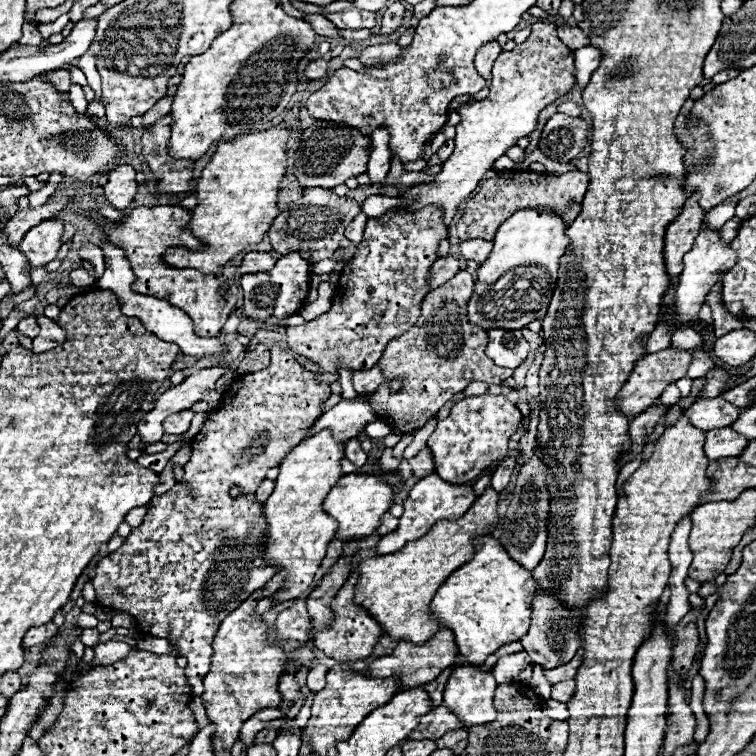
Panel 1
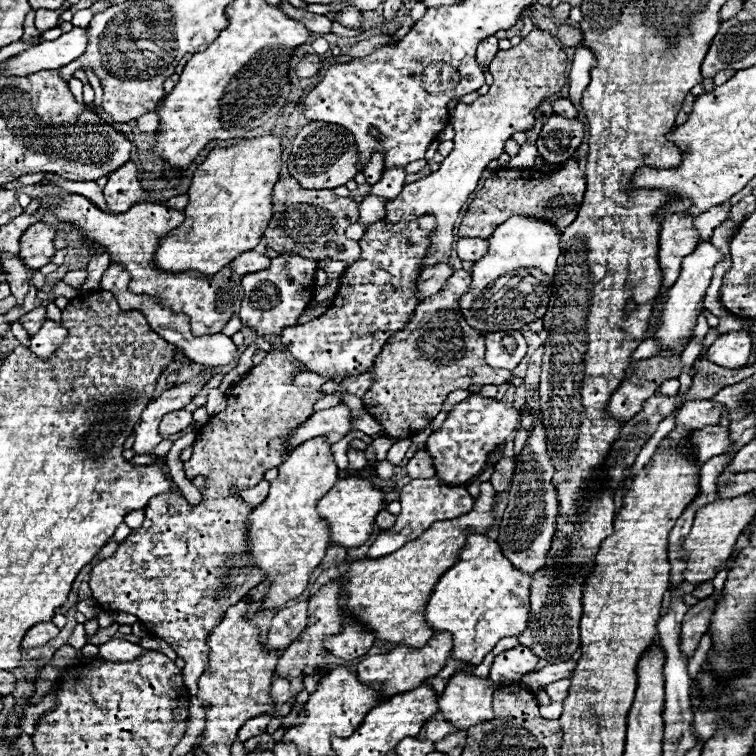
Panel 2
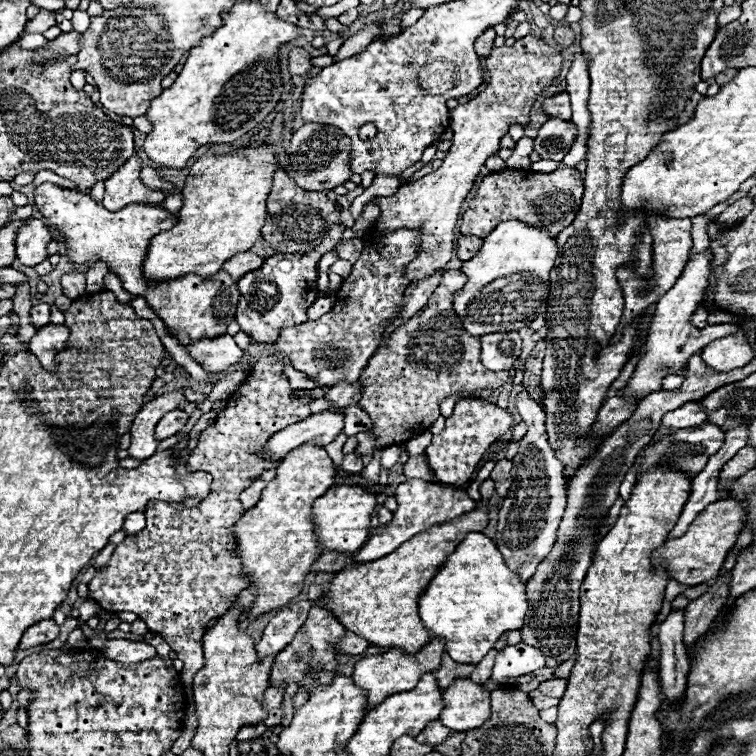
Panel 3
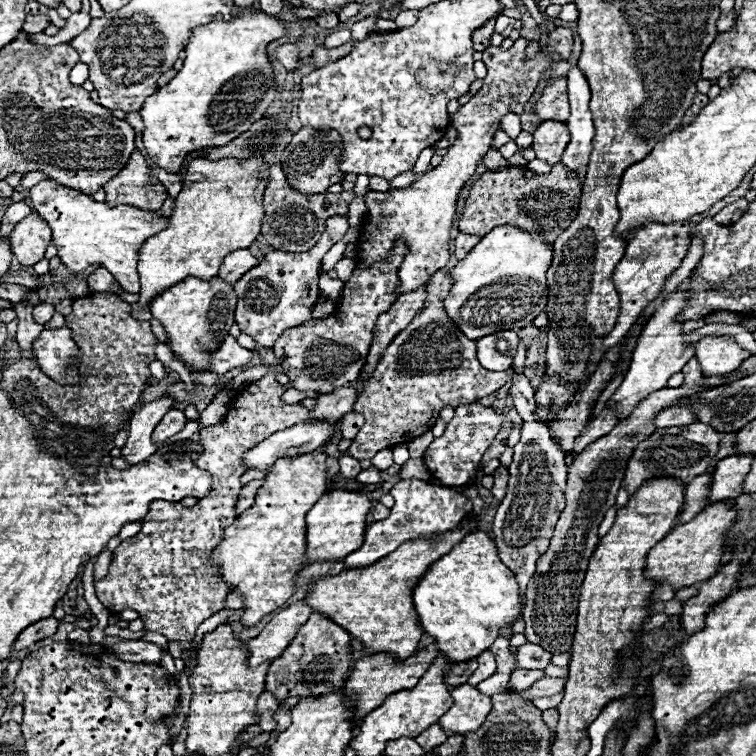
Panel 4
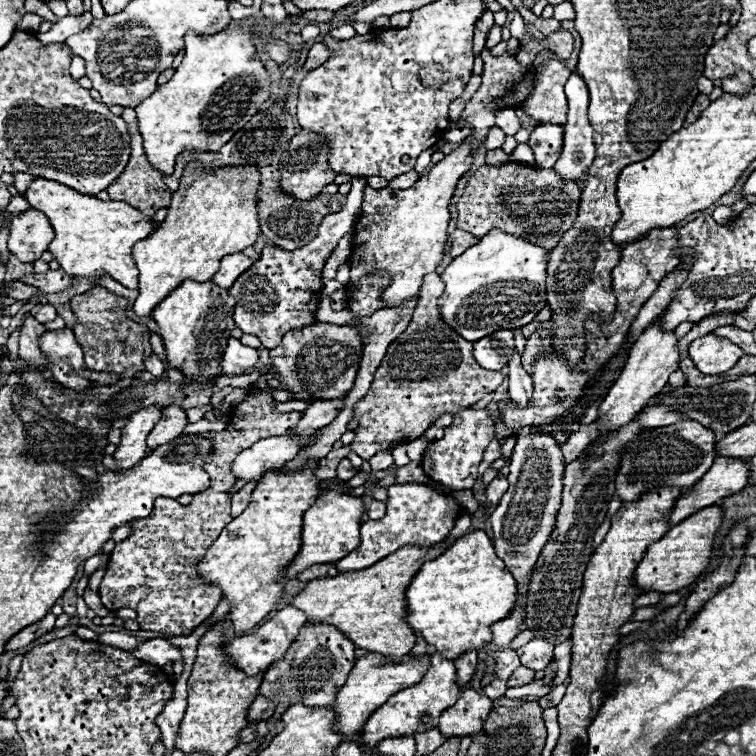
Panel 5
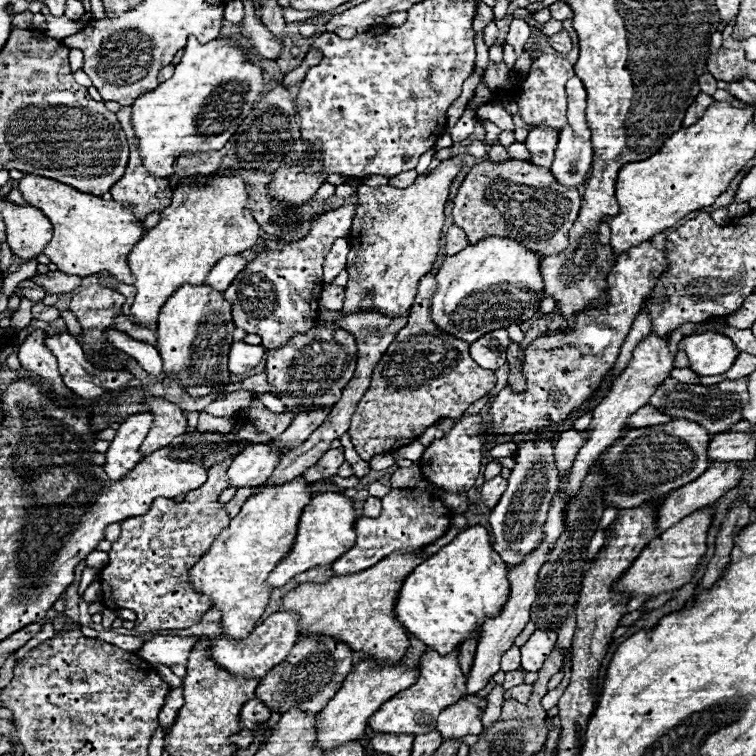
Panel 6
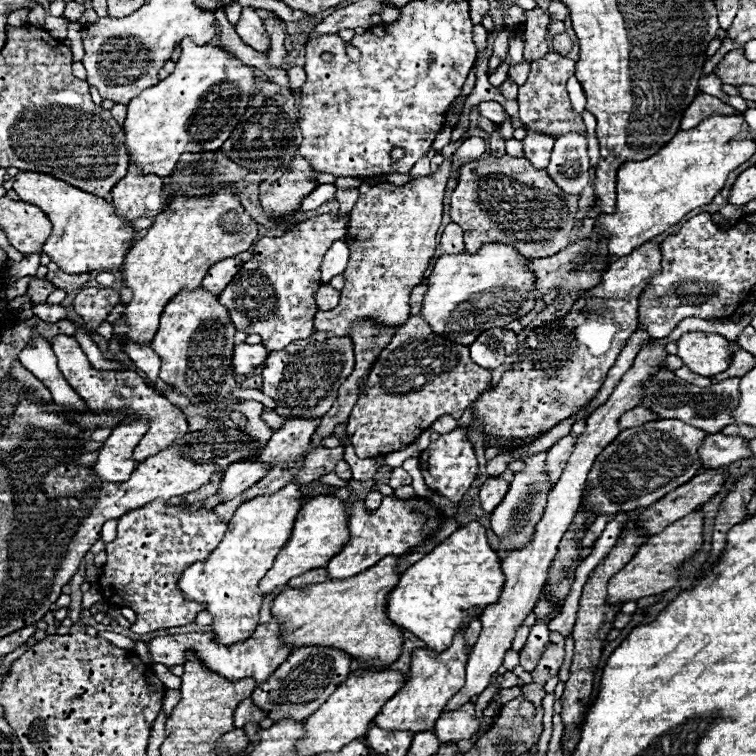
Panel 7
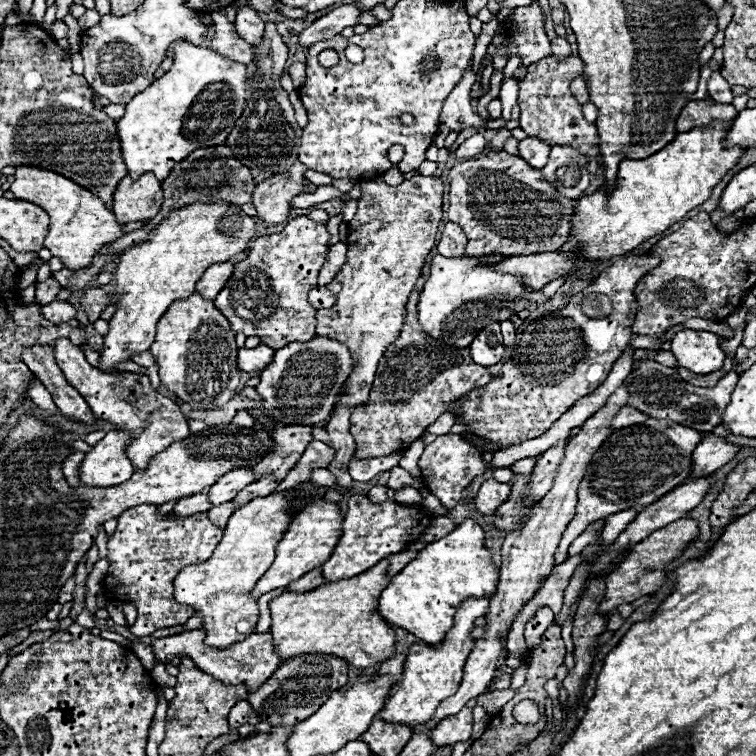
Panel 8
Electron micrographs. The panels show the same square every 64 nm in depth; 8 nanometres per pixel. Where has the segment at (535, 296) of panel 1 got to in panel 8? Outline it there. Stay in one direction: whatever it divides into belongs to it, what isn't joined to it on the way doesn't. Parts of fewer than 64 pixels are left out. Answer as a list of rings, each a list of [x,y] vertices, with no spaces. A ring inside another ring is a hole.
[[[494,252],[472,258],[448,258],[436,254],[432,258],[430,278],[418,298],[418,320],[432,338],[456,348],[468,348],[468,344],[474,340],[474,336],[478,336],[482,328],[486,328],[486,324],[510,320],[520,310],[530,306],[530,300],[524,296],[528,286],[524,284],[522,276],[496,272],[490,268],[494,260],[502,260],[502,254]]]

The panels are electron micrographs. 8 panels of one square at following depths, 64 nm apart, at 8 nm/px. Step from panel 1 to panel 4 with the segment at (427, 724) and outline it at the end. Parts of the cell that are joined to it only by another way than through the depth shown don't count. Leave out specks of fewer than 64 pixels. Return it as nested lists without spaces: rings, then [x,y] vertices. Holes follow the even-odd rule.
[[[432,724],[430,728],[426,728],[426,732],[422,732],[420,736],[416,736],[416,742],[424,748],[424,750],[432,750],[438,744],[442,744],[448,738],[446,732],[442,732],[442,728],[438,728],[438,724]]]

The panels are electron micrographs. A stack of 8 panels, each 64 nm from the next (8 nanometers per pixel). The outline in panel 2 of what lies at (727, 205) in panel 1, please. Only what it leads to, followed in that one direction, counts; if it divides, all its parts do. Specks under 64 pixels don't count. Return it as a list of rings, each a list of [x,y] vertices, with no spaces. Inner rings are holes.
[[[722,204],[710,208],[708,212],[704,212],[704,214],[700,214],[700,216],[696,216],[694,226],[696,226],[696,230],[700,232],[700,238],[702,238],[702,240],[708,240],[708,238],[712,236],[712,232],[714,232],[722,222],[728,220],[728,216],[730,216],[730,208],[726,208],[726,206],[722,206]]]

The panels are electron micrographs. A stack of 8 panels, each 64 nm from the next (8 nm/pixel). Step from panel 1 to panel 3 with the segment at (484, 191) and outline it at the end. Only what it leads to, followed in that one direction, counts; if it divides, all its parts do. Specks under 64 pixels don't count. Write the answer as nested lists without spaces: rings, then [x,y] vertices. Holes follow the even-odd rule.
[[[558,166],[550,174],[538,174],[532,170],[500,170],[484,176],[476,190],[474,200],[470,200],[468,210],[462,216],[460,234],[472,234],[486,238],[504,220],[522,220],[526,224],[548,230],[558,236],[578,214],[580,200],[584,194],[584,180],[576,166]]]

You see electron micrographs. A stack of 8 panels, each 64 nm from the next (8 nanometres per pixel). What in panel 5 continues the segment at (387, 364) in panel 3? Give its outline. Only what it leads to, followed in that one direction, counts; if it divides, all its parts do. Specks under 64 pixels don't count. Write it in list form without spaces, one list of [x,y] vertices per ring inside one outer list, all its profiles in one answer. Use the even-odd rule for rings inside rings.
[[[430,272],[420,288],[418,308],[410,326],[390,344],[378,366],[368,394],[356,404],[354,418],[360,422],[356,438],[348,446],[362,460],[370,460],[380,450],[392,450],[402,442],[420,438],[444,412],[460,412],[494,392],[502,382],[502,372],[486,372],[472,354],[472,342],[458,336],[442,322],[438,298],[444,292],[440,274]]]

